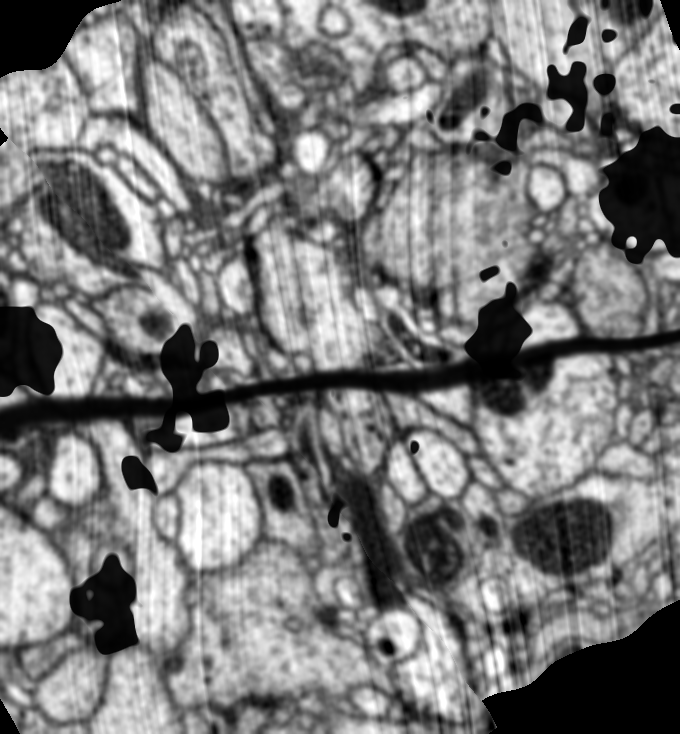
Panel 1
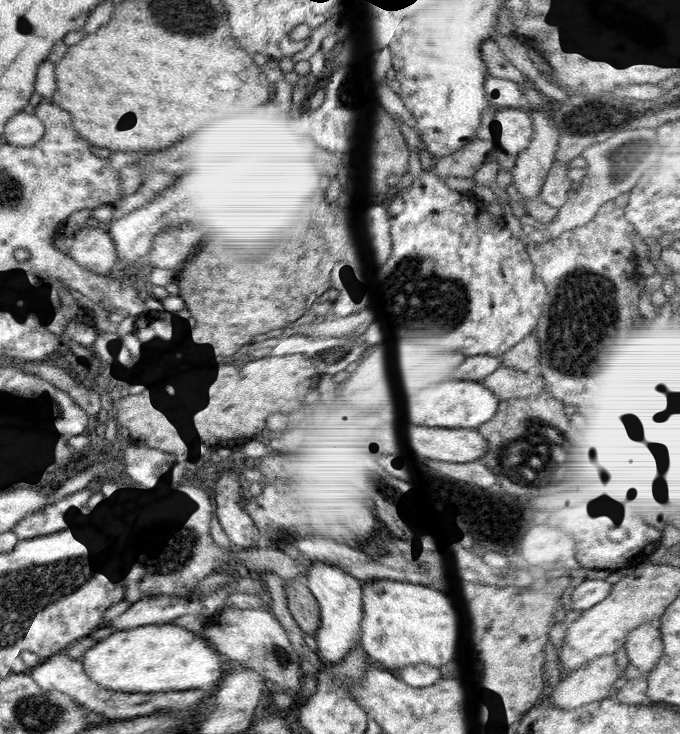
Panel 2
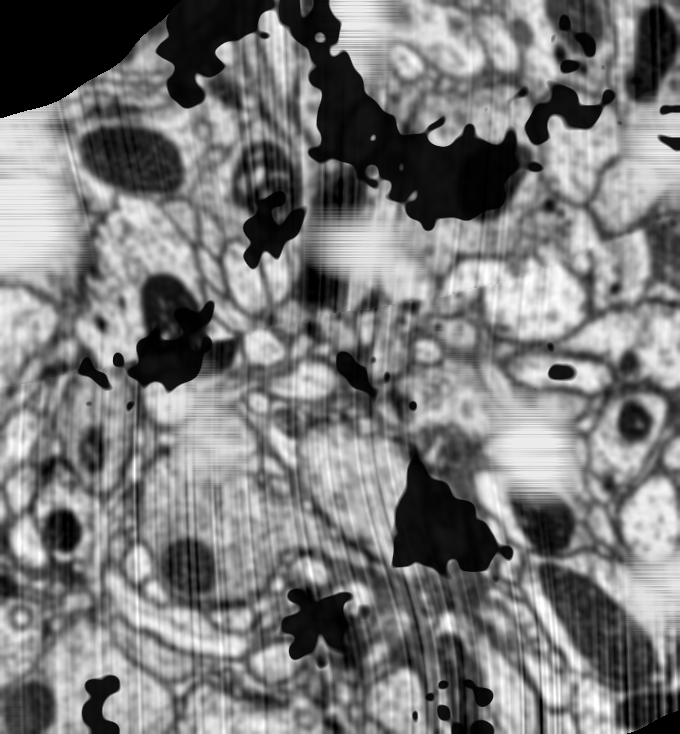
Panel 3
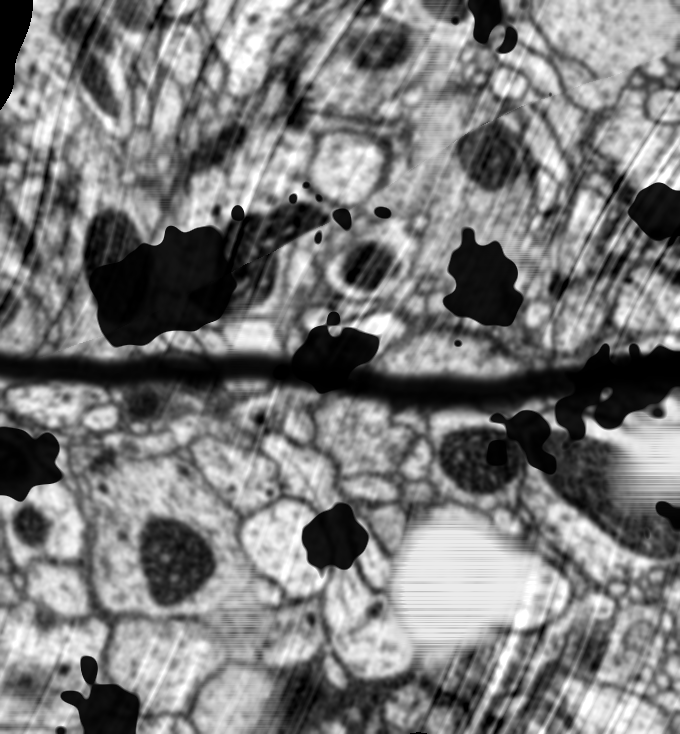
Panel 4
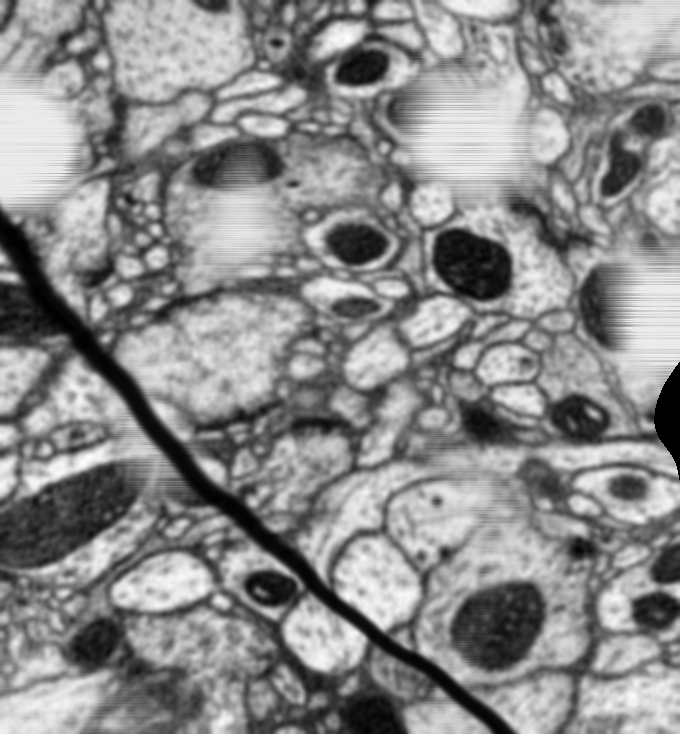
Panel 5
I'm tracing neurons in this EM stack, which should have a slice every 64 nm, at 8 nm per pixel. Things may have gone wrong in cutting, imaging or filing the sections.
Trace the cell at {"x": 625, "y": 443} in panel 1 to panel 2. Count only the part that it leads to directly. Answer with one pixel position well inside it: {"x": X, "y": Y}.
{"x": 616, "y": 163}

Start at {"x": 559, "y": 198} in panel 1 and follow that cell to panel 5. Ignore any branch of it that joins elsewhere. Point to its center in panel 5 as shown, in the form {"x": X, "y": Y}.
{"x": 257, "y": 125}

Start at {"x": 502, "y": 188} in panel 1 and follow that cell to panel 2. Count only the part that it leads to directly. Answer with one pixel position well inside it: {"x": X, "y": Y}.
{"x": 253, "y": 285}

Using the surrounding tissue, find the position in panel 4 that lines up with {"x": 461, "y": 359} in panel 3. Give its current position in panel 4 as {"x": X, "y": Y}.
{"x": 319, "y": 464}

